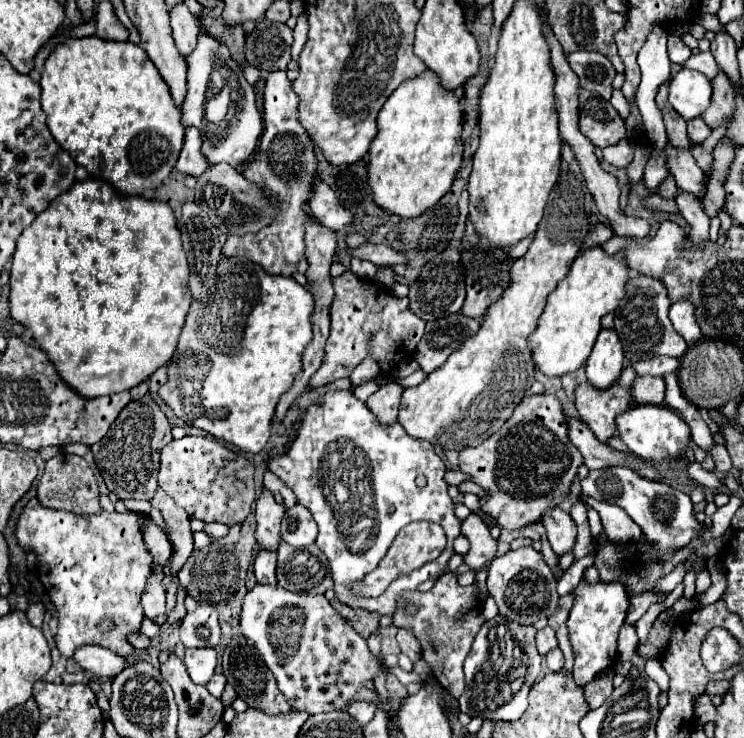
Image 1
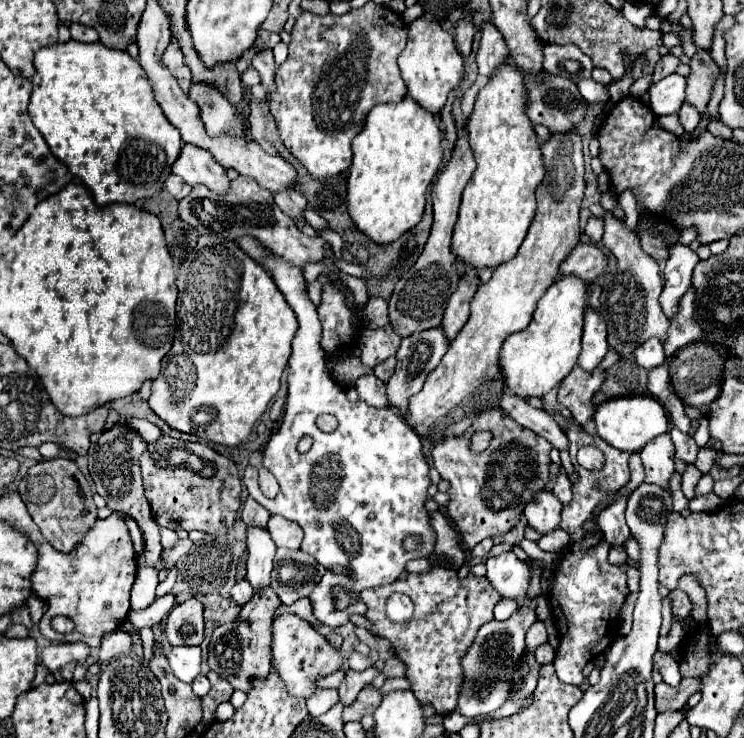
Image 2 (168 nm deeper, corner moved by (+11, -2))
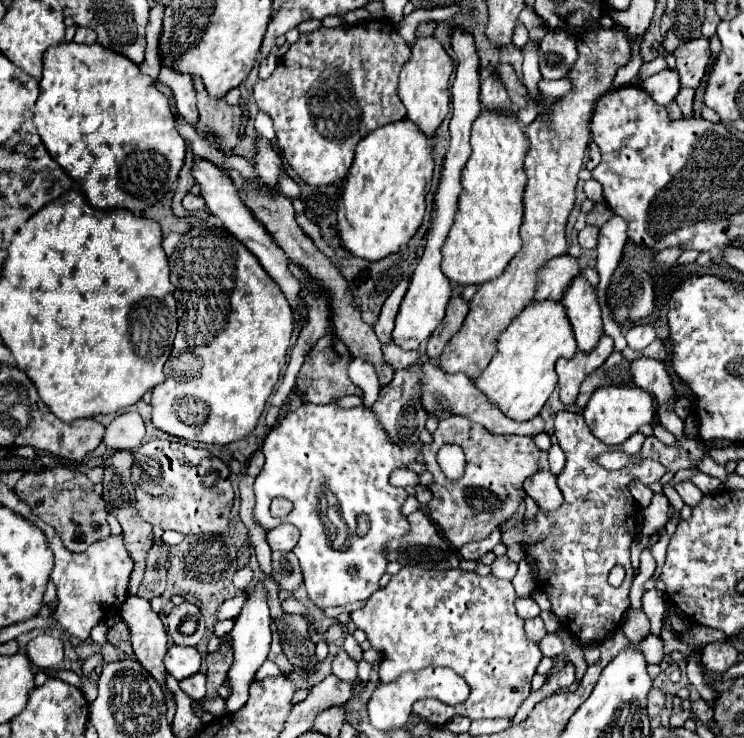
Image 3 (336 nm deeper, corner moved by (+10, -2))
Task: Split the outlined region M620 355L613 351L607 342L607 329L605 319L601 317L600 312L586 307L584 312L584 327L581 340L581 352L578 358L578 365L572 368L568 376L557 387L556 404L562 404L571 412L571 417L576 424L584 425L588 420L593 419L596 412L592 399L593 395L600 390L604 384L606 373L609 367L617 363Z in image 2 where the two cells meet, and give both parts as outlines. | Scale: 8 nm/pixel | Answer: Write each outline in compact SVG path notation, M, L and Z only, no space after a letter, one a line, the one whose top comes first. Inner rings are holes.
M586 307L578 365L582 370L593 371L609 351L605 319L600 312Z
M609 348L603 360L593 371L582 370L581 366L576 365L558 385L556 404L565 406L571 412L571 417L576 424L584 425L588 420L593 419L593 414L596 412L592 402L593 395L600 390L609 367L617 363L619 357L617 351Z

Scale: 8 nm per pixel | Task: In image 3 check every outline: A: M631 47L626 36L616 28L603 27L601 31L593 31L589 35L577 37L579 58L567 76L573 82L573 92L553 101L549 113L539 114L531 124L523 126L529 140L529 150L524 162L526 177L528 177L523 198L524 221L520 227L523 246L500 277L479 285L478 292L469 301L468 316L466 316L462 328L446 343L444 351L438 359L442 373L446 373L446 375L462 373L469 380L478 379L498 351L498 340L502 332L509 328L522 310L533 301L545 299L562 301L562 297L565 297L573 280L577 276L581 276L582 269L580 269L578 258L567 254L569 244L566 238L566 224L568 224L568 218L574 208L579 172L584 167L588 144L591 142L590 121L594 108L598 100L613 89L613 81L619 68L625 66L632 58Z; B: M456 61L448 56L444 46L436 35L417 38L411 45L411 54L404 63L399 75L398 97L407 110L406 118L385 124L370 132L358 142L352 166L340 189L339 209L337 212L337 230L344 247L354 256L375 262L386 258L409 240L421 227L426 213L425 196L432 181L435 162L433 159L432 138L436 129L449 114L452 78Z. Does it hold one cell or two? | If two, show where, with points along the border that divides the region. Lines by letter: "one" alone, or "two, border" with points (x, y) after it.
A: two, border (566, 253), (551, 259), (538, 272), (536, 292), (533, 295), (534, 300)
B: two, border (406, 118), (412, 121), (430, 139)

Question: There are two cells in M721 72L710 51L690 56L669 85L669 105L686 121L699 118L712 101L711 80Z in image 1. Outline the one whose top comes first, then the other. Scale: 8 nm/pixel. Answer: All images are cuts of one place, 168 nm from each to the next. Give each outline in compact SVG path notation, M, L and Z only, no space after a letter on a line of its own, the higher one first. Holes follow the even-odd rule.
M710 51L700 52L699 54L690 56L684 66L691 68L691 70L701 72L706 78L710 79L710 81L714 79L717 73L721 72L721 69L716 63L716 59Z
M683 67L669 85L669 105L686 121L699 118L712 101L712 84L701 72Z

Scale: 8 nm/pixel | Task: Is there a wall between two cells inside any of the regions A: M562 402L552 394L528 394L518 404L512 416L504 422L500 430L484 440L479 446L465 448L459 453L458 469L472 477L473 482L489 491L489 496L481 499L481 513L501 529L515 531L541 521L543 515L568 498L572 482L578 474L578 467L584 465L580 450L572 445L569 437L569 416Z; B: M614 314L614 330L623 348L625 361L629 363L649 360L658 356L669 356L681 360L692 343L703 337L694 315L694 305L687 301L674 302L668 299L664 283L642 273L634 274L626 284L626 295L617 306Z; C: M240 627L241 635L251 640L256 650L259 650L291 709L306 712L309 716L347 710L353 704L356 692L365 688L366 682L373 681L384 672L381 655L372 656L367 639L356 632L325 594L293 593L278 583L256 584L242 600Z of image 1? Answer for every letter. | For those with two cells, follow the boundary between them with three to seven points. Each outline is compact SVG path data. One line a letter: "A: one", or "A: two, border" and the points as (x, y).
A: one
B: two, border (671, 303), (668, 308), (671, 325), (689, 344)
C: one

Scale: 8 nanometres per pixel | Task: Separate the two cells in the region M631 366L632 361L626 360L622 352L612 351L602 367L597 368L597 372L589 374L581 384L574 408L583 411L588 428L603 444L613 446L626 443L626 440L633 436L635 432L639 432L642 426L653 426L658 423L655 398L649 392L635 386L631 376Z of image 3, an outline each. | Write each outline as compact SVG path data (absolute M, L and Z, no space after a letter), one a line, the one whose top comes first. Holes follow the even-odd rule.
M612 351L597 372L589 374L582 382L574 408L582 410L595 390L608 386L634 386L631 376L632 361L626 360L620 351Z
M635 385L598 388L582 411L592 434L603 444L611 446L626 443L626 440L635 432L639 432L642 426L653 426L658 423L655 398Z

